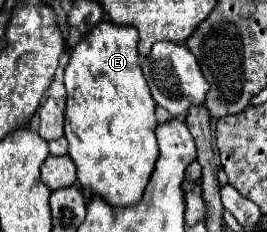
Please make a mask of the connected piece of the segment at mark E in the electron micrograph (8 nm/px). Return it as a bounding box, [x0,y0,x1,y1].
[64,20,158,206]

